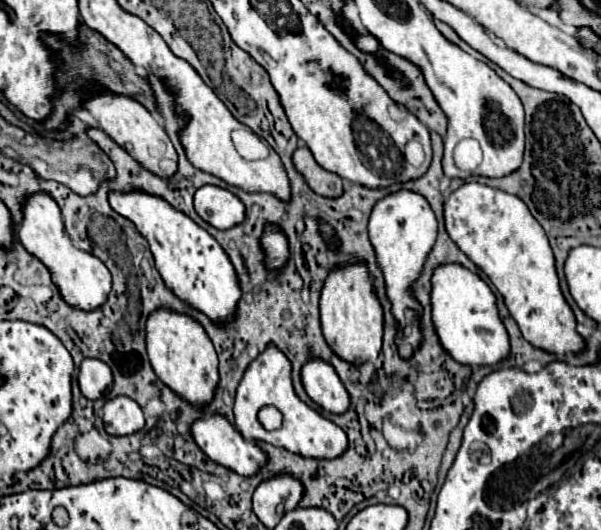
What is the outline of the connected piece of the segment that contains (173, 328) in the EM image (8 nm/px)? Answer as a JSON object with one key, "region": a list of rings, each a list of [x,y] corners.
{"region":[[[168,308],[154,310],[146,320],[146,346],[156,376],[168,388],[194,404],[206,404],[212,400],[218,384],[218,356],[198,320]]]}

